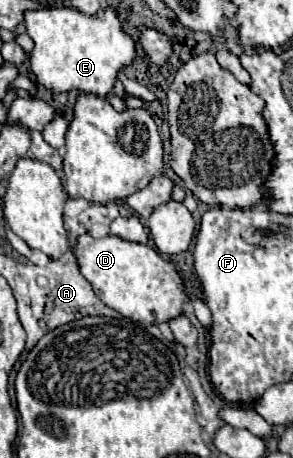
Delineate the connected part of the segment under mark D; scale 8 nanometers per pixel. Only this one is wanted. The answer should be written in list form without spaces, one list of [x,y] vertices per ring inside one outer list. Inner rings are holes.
[[[82,234],[76,240],[74,256],[82,276],[92,284],[94,294],[122,316],[144,324],[158,324],[182,314],[182,302],[186,300],[184,284],[174,266],[154,248],[116,236],[92,238],[90,234]]]

